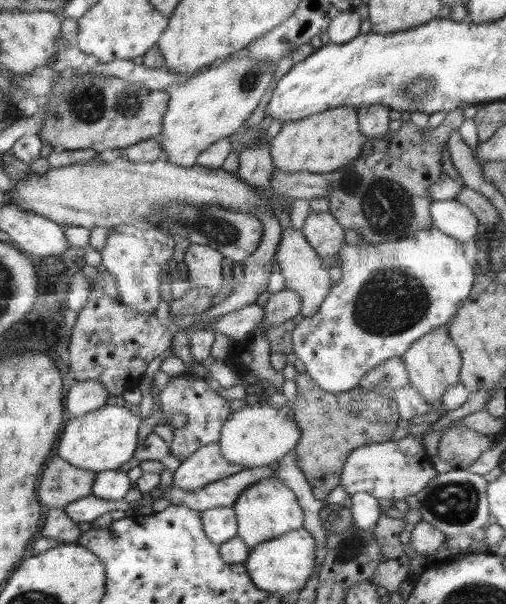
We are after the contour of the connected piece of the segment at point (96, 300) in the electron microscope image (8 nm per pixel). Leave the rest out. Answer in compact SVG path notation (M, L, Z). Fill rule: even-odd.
M93 297L85 303L78 312L78 319L71 327L69 362L75 381L95 379L104 384L110 396L122 395L125 391L132 391L140 383L148 364L162 355L173 341L172 334L166 326L161 325L155 315L148 315L138 310L127 309L119 302L107 301L99 297Z

